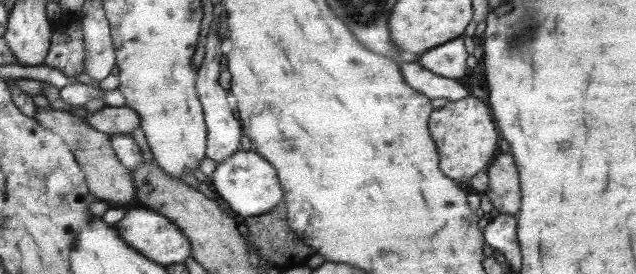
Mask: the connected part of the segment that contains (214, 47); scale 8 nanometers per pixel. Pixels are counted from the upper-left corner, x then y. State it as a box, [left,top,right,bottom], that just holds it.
[196,19,243,164]

